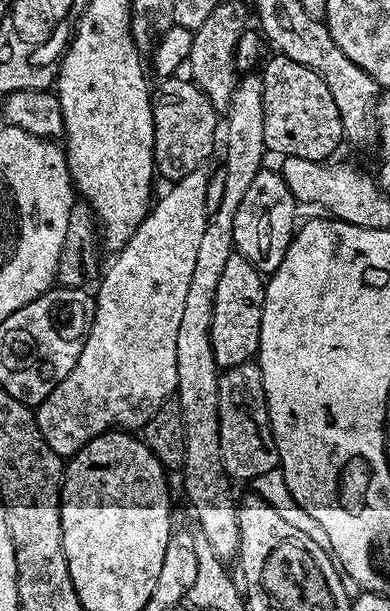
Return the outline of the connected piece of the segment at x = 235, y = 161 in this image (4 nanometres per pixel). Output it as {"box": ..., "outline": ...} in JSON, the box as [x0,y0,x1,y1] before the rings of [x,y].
{"box":[175,73,267,565],"outline":[[[245,73],[238,78],[237,88],[223,119],[223,139],[224,135],[223,202],[219,209],[209,212],[205,221],[203,237],[199,240],[195,256],[195,269],[191,273],[191,285],[187,289],[187,298],[183,300],[183,318],[179,321],[179,334],[175,341],[175,402],[183,413],[185,495],[197,514],[197,523],[201,526],[200,538],[211,544],[215,557],[229,565],[239,553],[239,521],[237,503],[229,488],[231,480],[225,471],[219,449],[219,368],[211,349],[211,313],[215,305],[215,289],[219,289],[219,276],[227,265],[227,257],[235,254],[235,213],[239,213],[243,196],[251,181],[255,181],[263,169],[264,163],[261,162],[267,158],[263,137],[263,81],[260,74]]]}

